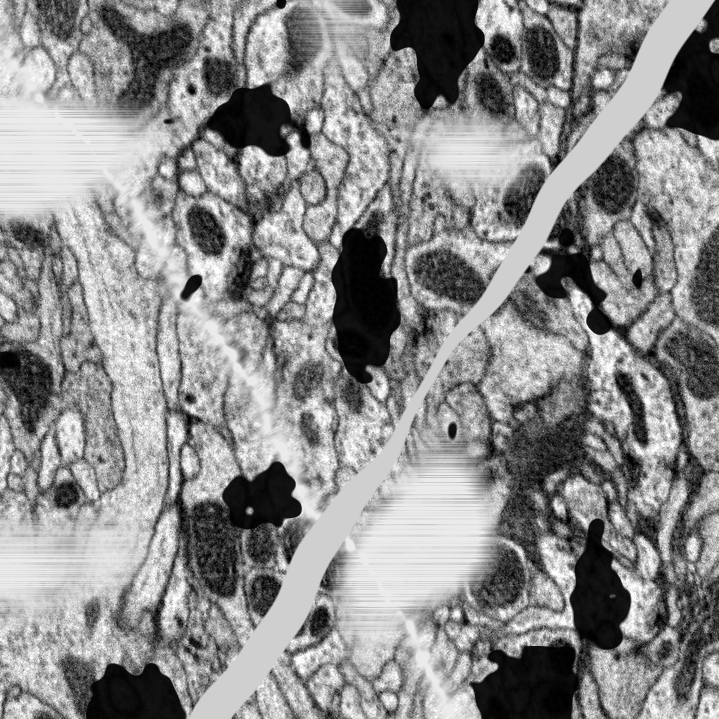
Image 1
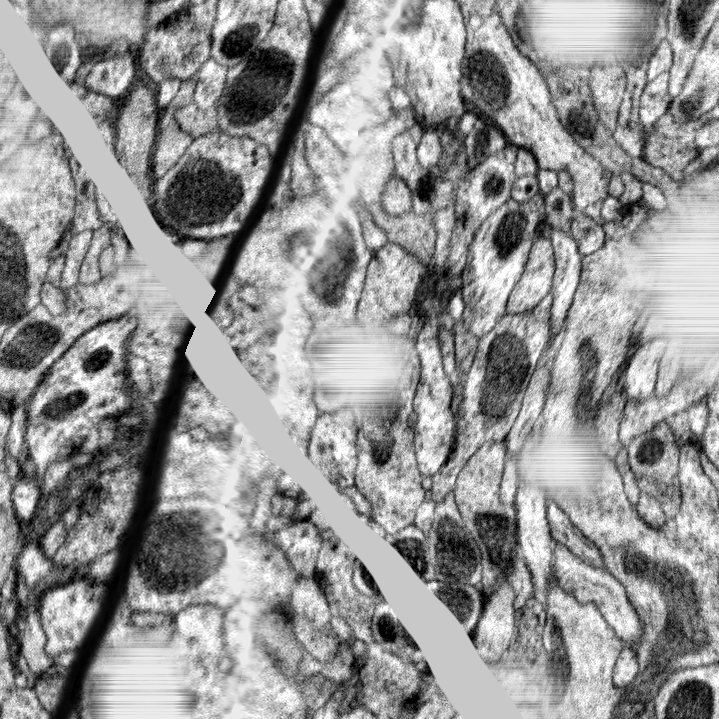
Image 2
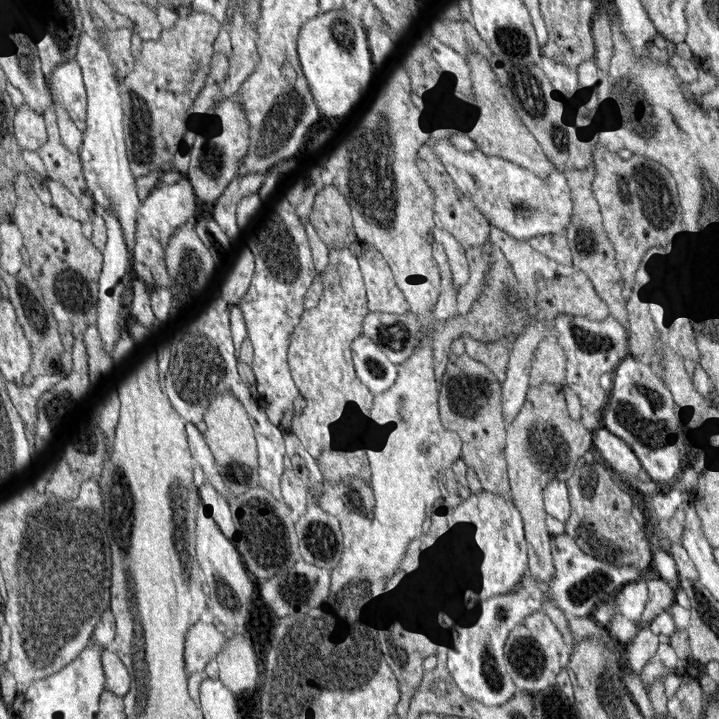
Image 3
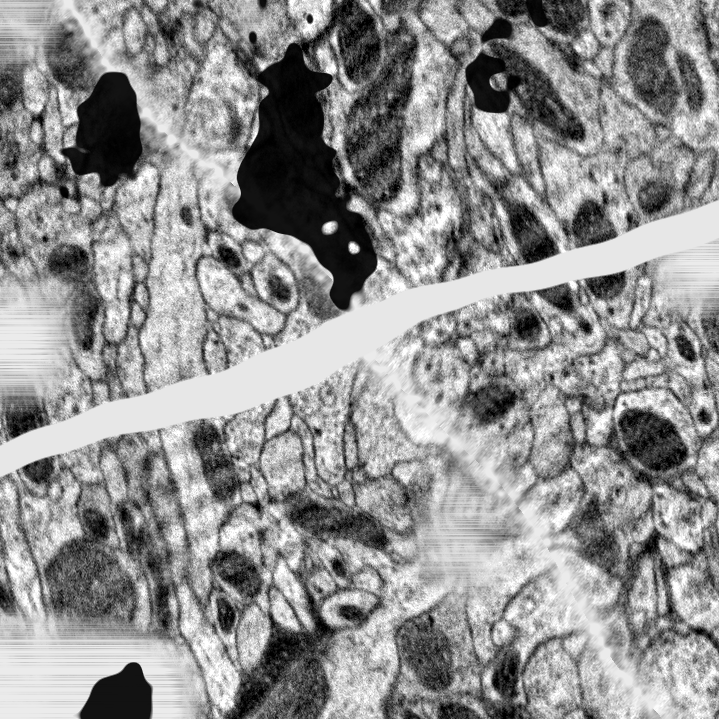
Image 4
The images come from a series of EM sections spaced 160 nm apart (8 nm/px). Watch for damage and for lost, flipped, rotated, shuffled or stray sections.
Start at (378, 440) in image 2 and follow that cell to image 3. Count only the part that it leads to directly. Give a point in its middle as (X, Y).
(338, 404)

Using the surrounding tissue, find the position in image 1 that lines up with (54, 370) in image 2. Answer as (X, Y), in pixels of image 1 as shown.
(663, 383)

